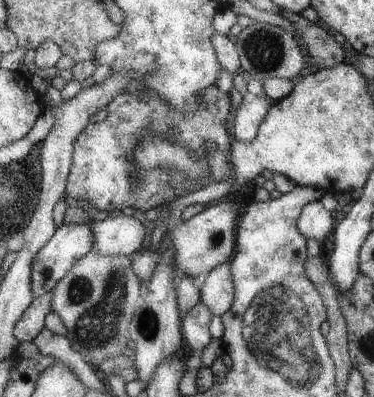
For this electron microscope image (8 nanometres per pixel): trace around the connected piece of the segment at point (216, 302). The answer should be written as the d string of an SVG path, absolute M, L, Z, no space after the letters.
M230 261L214 266L200 287L200 302L208 308L211 316L220 316L230 308L233 299L233 282Z

